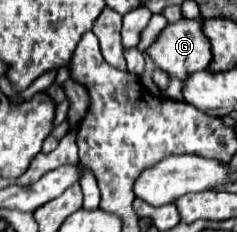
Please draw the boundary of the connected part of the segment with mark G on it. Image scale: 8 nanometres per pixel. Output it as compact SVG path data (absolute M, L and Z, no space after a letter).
M182 18L174 24L168 24L160 32L156 42L148 48L148 54L152 56L156 68L160 68L180 80L184 80L184 76L190 76L192 72L206 70L208 64L212 62L212 52L210 52L210 40L202 32L202 18L192 18L192 20Z

